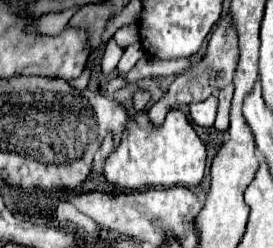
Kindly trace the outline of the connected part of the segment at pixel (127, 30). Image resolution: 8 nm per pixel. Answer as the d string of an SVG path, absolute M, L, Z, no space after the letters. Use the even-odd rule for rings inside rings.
M132 24L132 26L122 26L122 28L116 30L116 34L114 34L114 40L116 40L116 44L118 44L120 48L128 48L130 44L136 42L136 38L138 38L138 32L136 32L136 26L134 26L134 24Z

